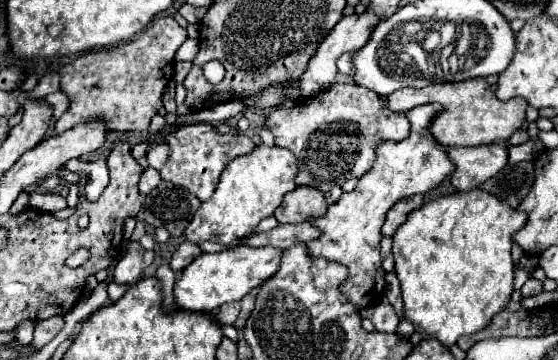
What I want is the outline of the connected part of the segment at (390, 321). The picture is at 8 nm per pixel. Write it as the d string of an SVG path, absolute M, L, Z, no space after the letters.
M382 298L380 302L364 308L364 310L360 312L360 316L372 320L372 324L374 324L374 328L376 328L378 332L396 332L396 326L398 326L398 322L400 322L400 318L398 318L398 314L394 312L394 308L392 308L392 304L388 302L388 298Z

